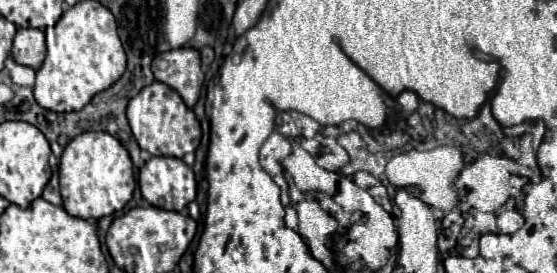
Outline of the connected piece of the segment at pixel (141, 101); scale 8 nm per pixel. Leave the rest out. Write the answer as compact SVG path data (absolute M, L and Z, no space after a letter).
M154 82L140 90L128 104L128 122L138 146L152 156L174 156L184 158L188 152L194 152L200 144L200 122L194 112L182 102L176 90L168 88L162 82Z

